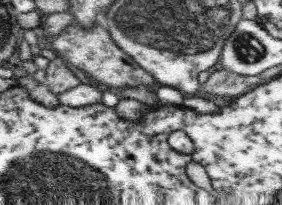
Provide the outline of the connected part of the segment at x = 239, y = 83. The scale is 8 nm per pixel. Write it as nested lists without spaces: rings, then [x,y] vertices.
[[[221,65],[215,67],[215,70],[209,72],[209,76],[204,83],[203,90],[209,94],[217,96],[240,97],[242,94],[253,90],[256,86],[262,85],[263,79],[257,75],[244,77],[224,69]]]

